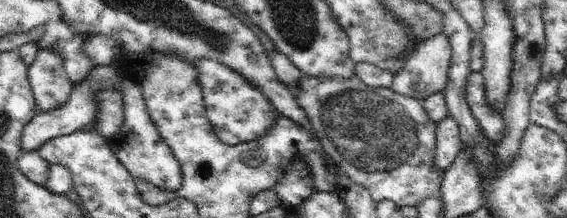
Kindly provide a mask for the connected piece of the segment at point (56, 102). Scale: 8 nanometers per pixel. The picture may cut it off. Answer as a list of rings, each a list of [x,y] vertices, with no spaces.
[[[42,47],[29,66],[27,75],[38,112],[58,109],[71,97],[74,84],[66,74],[62,57],[56,47]]]

